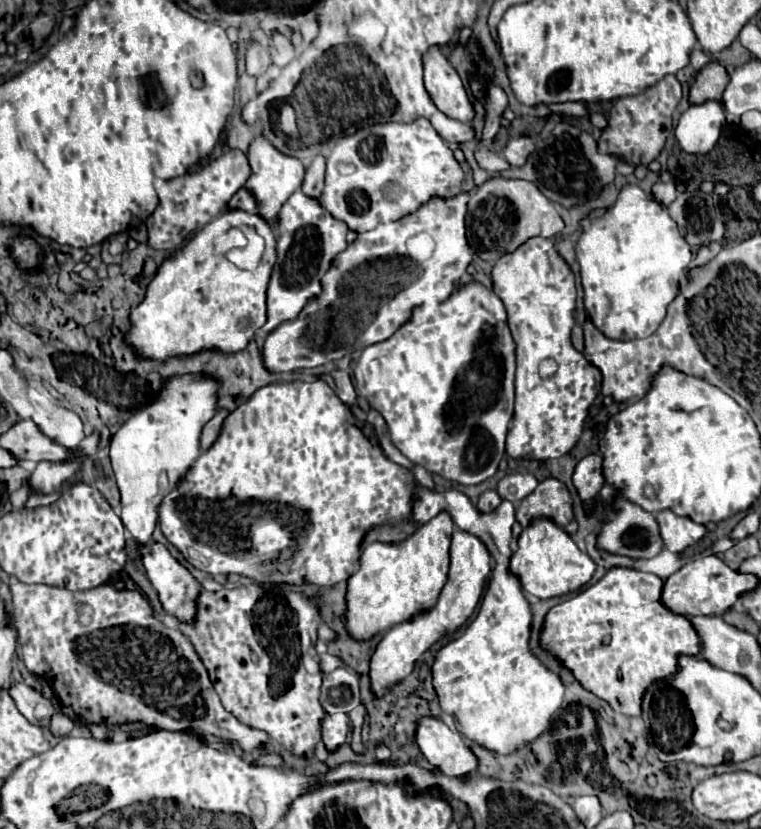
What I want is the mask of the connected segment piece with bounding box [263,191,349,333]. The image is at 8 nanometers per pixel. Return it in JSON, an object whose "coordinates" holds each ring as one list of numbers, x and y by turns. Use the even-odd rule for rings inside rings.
{"coordinates":[[295,191,283,205,281,213,279,213,279,241,277,241,277,263,273,267,273,275,271,275,271,281,269,281,269,289,267,289,267,323,263,325,263,331,269,333,273,331,279,323,287,321,287,319,295,319,299,315,299,311,305,307,305,303,319,295,319,289,321,289,321,277,323,273,331,267,331,259,341,253,345,247,347,247,347,235,349,227,341,221,341,219,335,219,323,205,317,197,309,197,305,195,303,191]]}

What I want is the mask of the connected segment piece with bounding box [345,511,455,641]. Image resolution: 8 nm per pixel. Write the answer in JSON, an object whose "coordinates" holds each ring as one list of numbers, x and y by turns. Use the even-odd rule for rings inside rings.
{"coordinates":[[441,511,399,543,375,541,363,549,359,571,347,581,345,625,355,639,367,641,377,635,377,631,387,631,389,627,435,605,443,585,447,583,453,527,451,515]]}

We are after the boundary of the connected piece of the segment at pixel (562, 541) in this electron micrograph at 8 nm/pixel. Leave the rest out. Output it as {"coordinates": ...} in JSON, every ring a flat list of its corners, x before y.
{"coordinates":[[535,519,527,529,523,529,517,551,511,557,511,573,519,577,523,589,539,599,551,599,561,595,577,593,593,577,597,565,587,553,581,553,575,541,565,533,563,527,549,519]]}

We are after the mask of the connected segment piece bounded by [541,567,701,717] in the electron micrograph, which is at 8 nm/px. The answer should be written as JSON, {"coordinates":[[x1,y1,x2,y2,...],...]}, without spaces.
{"coordinates":[[613,567,601,581,555,605,547,613,541,645,549,653,561,657,565,667,573,671,577,681,585,689,607,701,617,713,641,717,641,703,647,687,657,681,675,677,679,669,679,655,701,655,701,639,697,629,687,617,671,613,671,609,667,609,661,601,661,593,663,581,657,575,627,567]]}

